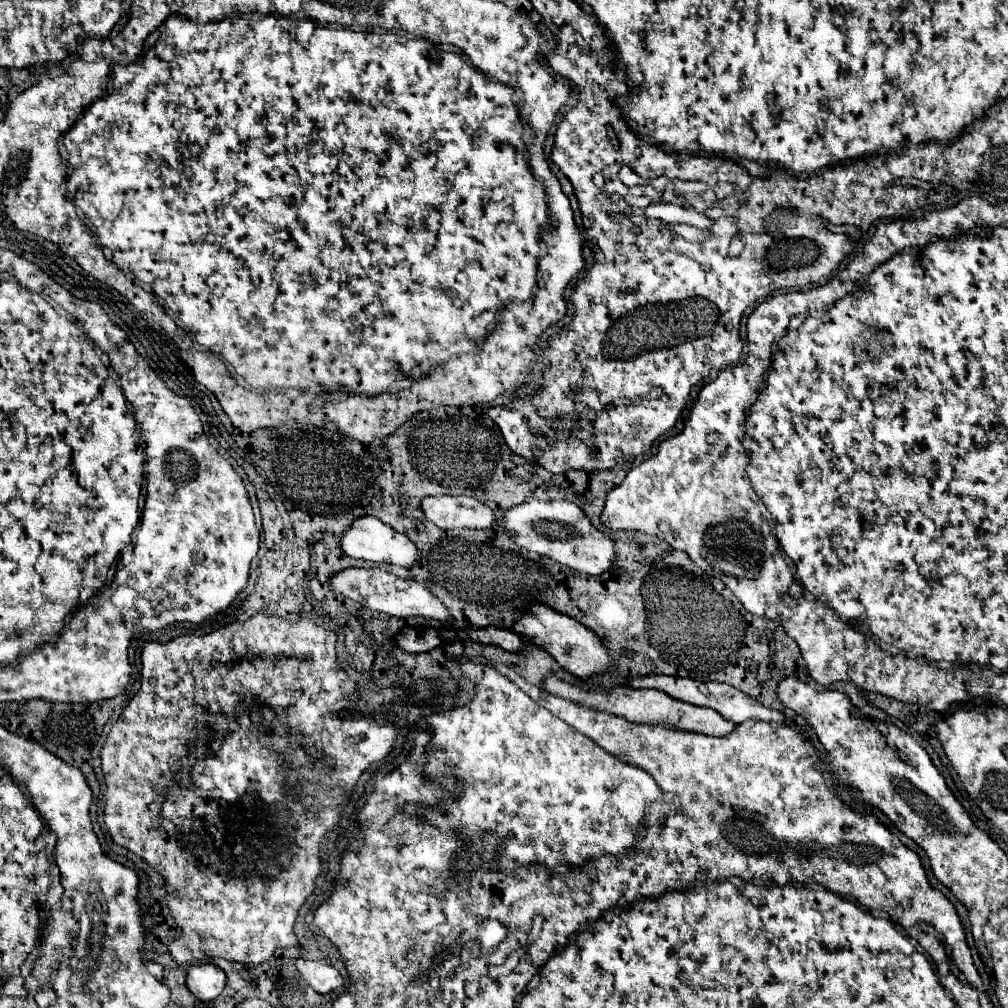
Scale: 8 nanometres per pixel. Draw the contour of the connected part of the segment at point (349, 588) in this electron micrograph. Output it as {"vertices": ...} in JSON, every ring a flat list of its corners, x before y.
{"vertices":[[346,568,338,574,332,576,332,588,338,594,344,594,362,606,396,616,396,618,408,618,408,616,422,616,422,618,432,618,438,622,446,622,450,618,450,612,446,612,446,606,420,582,414,580,402,580,394,576,392,572,386,572,382,568]]}

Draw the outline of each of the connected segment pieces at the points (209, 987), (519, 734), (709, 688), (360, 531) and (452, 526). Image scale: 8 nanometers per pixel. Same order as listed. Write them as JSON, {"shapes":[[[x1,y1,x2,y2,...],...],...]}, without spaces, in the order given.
{"shapes":[[[198,964,188,968,186,986,198,1000,212,1002,222,994,226,986,226,976,214,964]],[[466,662,462,664,462,672,478,684,476,696,468,706,426,716,434,736,428,746,430,752,424,774,428,780,444,778,440,782,448,790,456,784,456,780,466,782,466,788,462,788,452,802,442,800,434,808,406,804,406,812,424,816,444,832,458,830,466,836,478,836,478,832,484,830,496,832,504,838,498,864,498,868,504,870,514,870,530,862,542,862,550,870,562,874,570,864,582,864,590,856,622,854,632,850,636,842,636,828,642,822,646,804,662,796,654,778,648,772,606,754,590,738,562,722,544,706,536,704,510,678,496,672,492,666]],[[644,676,644,678,632,678,630,680,632,688,654,688,660,692,666,692,668,696,674,696,674,700,686,700,688,704,696,706,706,706,714,708,722,718,742,724,746,720,762,720,762,722,774,722,774,724,784,724,784,714,772,708,762,706,756,698,750,698,748,694,732,688,730,684,720,684,720,682,696,682,692,678,676,678,676,676]],[[362,516,358,518,342,536,340,540,342,550,350,556,350,558,360,558,360,560,368,560,368,562,376,562,376,564,396,564,402,568,414,568,420,562,420,552,416,548,416,544,412,540,408,540,406,534,392,530,390,526,382,524,378,518,374,516]],[[432,496,422,500,422,512,442,530,496,528,496,514,470,496]]]}

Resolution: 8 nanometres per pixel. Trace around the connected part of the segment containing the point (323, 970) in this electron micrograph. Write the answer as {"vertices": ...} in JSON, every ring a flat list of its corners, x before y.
{"vertices":[[296,960,296,968,300,972,300,976,318,992,318,994,330,994,338,988,342,988,342,976,340,972,326,964,324,960]]}

